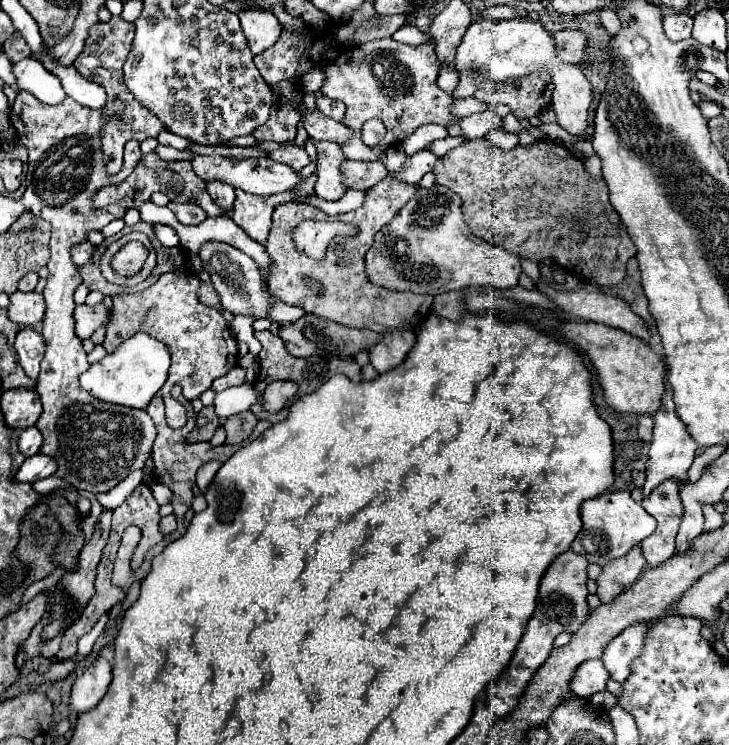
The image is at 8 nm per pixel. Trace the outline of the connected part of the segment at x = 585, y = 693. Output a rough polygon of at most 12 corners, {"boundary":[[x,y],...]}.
{"boundary":[[587,660],[575,672],[571,690],[581,698],[605,690],[603,660]]}

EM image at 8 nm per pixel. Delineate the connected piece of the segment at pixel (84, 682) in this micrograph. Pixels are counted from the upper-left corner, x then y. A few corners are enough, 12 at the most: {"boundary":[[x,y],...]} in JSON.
{"boundary":[[99,658],[71,686],[71,710],[99,704],[111,666]]}

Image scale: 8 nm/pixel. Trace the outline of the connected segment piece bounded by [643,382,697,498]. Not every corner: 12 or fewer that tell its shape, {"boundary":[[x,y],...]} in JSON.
{"boundary":[[669,382],[653,414],[643,496],[687,480],[697,456]]}

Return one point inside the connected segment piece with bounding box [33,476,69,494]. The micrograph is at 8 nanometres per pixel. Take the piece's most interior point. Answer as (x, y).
(45, 486)

